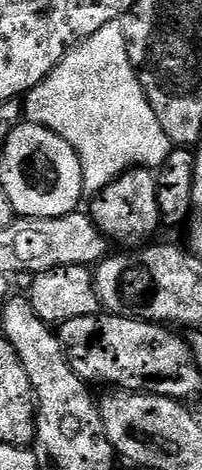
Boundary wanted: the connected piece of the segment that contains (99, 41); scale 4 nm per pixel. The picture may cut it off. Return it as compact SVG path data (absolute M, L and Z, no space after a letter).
M122 20L105 23L101 31L93 31L89 39L79 42L69 50L49 71L49 75L37 87L33 87L22 98L24 118L32 125L40 125L65 139L73 151L77 151L83 168L84 194L94 195L101 192L113 179L135 166L158 170L172 151L171 141L165 135L157 115L141 87L129 51L125 43Z

